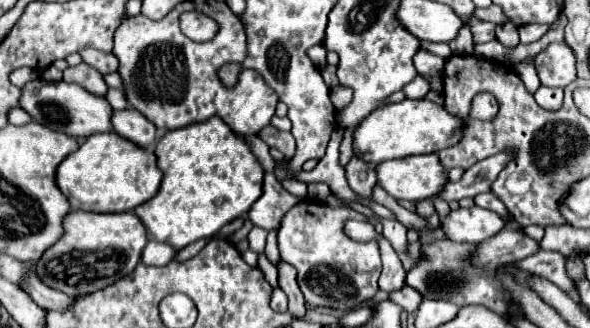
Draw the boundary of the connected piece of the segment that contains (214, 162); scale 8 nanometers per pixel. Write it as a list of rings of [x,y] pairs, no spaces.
[[[211,117],[207,121],[193,123],[193,125],[187,125],[183,129],[175,129],[175,131],[165,133],[157,141],[155,155],[157,155],[159,169],[165,173],[161,189],[153,199],[139,205],[135,209],[135,213],[145,223],[149,237],[153,237],[157,241],[167,241],[175,249],[183,249],[189,243],[203,239],[203,237],[207,237],[207,239],[213,237],[223,225],[231,223],[237,217],[247,215],[251,205],[263,193],[261,187],[263,187],[265,171],[263,171],[261,163],[253,155],[247,141],[243,137],[235,135],[231,131],[231,127],[227,127],[227,123],[223,123],[223,119],[219,119],[219,117]]]

